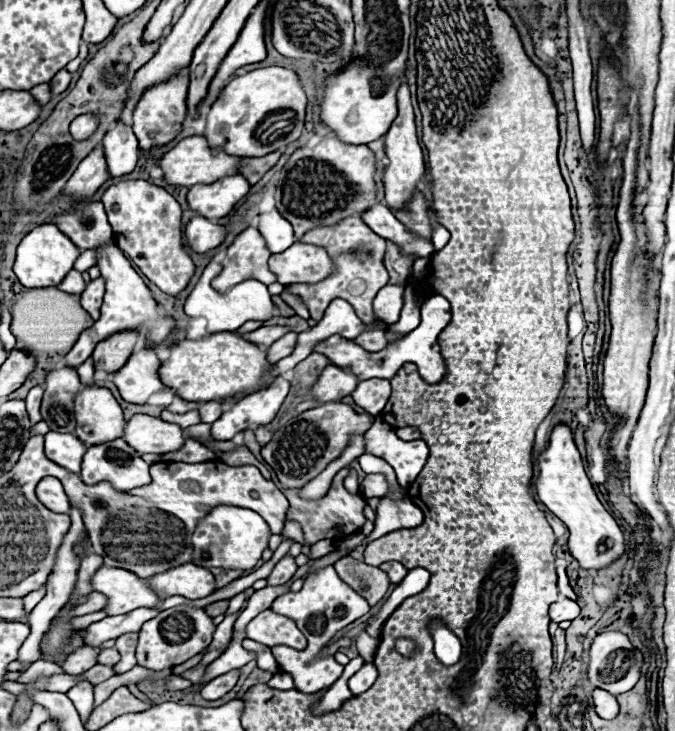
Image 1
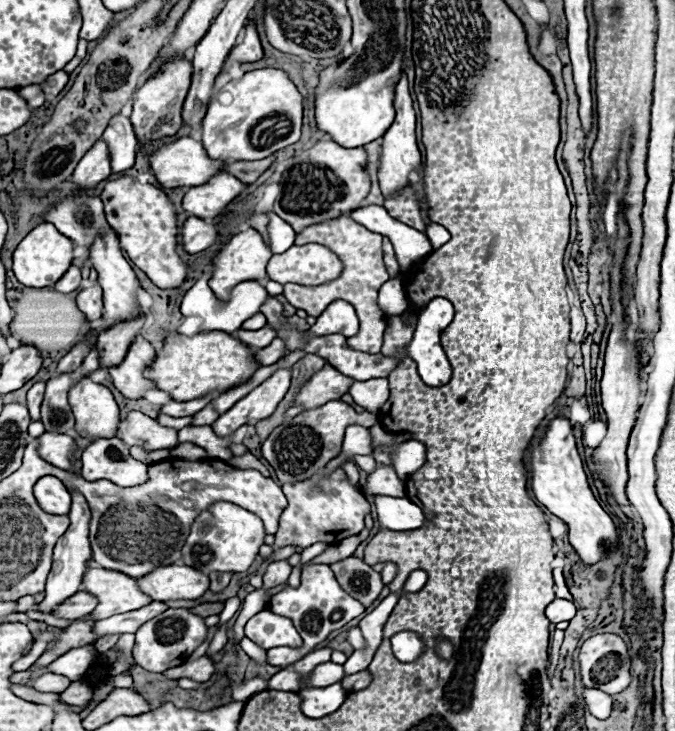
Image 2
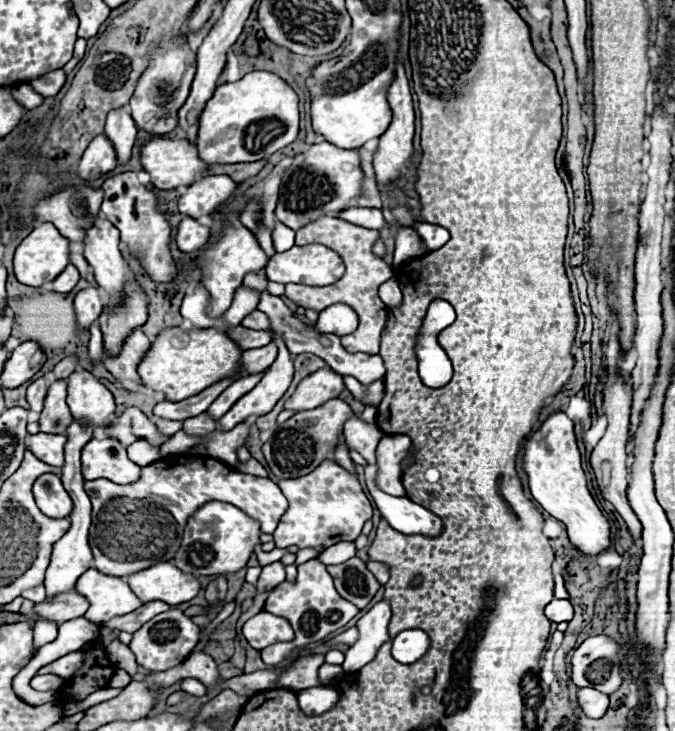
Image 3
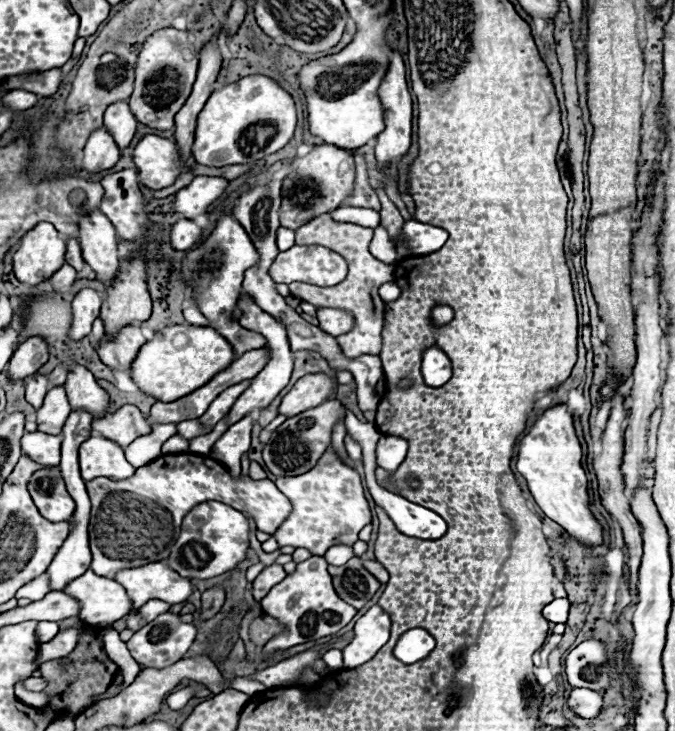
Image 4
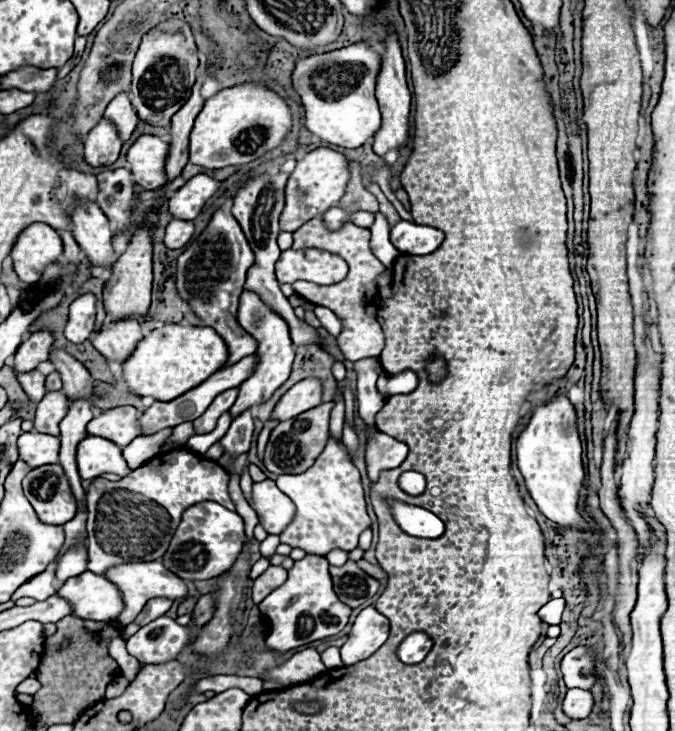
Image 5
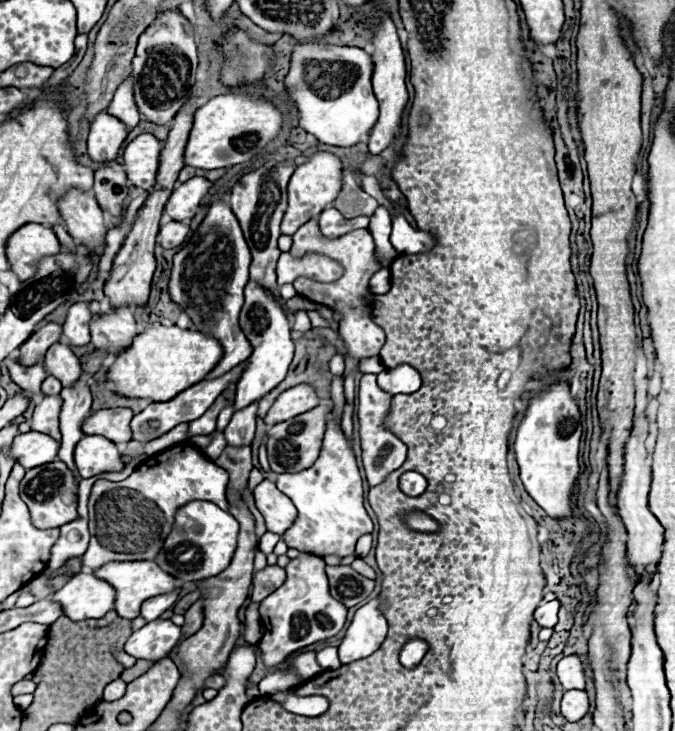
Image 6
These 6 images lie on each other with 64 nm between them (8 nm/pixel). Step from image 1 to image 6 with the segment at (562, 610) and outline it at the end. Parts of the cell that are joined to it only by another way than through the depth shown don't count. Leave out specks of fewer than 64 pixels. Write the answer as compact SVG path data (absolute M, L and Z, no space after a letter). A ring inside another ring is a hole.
M550 600L550 602L542 604L534 612L534 620L542 628L554 628L554 624L558 622L558 608L560 608L560 602L558 600Z

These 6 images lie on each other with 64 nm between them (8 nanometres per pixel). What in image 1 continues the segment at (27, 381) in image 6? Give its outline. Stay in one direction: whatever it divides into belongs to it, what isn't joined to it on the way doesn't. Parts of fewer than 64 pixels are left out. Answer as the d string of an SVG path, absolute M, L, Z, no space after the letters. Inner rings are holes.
M34 386L34 388L28 392L26 400L24 400L32 424L36 424L36 422L42 420L42 416L40 416L40 400L42 400L42 394L44 394L44 388L42 388L42 386Z

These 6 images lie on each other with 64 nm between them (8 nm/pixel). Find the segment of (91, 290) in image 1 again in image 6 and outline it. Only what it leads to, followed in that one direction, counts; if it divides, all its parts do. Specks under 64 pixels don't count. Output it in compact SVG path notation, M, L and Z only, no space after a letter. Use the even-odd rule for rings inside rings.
M78 302L70 306L66 322L62 324L64 328L62 334L70 346L86 346L90 342L90 328L88 328L90 318L92 318L92 312L88 310L86 302Z

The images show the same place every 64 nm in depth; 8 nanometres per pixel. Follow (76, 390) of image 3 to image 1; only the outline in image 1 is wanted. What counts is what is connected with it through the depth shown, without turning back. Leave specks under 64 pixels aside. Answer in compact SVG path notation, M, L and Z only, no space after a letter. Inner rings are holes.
M82 386L74 396L74 412L78 420L76 436L86 446L122 436L122 408L108 388Z

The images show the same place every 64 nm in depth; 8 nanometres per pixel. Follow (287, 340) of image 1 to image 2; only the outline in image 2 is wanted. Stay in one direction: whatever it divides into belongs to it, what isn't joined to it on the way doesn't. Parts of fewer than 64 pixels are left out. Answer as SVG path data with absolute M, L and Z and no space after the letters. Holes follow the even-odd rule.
M276 338L270 342L270 346L266 348L260 348L260 350L252 350L252 356L258 360L260 366L270 366L270 364L276 364L282 354L286 352L286 344L282 338Z

